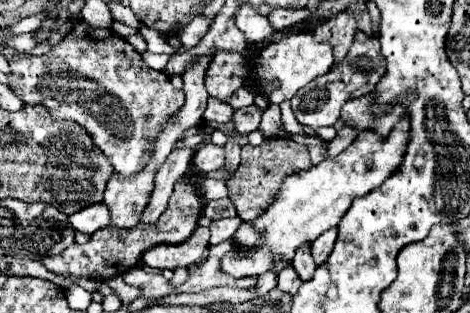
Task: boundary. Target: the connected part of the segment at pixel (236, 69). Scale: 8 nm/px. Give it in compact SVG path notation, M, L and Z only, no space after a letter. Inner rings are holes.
M216 51L210 63L210 75L206 75L206 89L210 97L226 103L240 87L246 85L248 75L250 65L242 53Z

